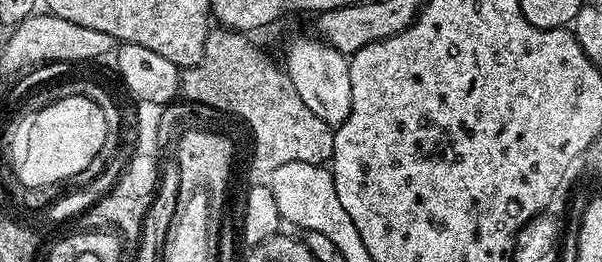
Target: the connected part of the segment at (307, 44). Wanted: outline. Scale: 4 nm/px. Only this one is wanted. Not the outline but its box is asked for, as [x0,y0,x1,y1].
[283,36,351,126]

